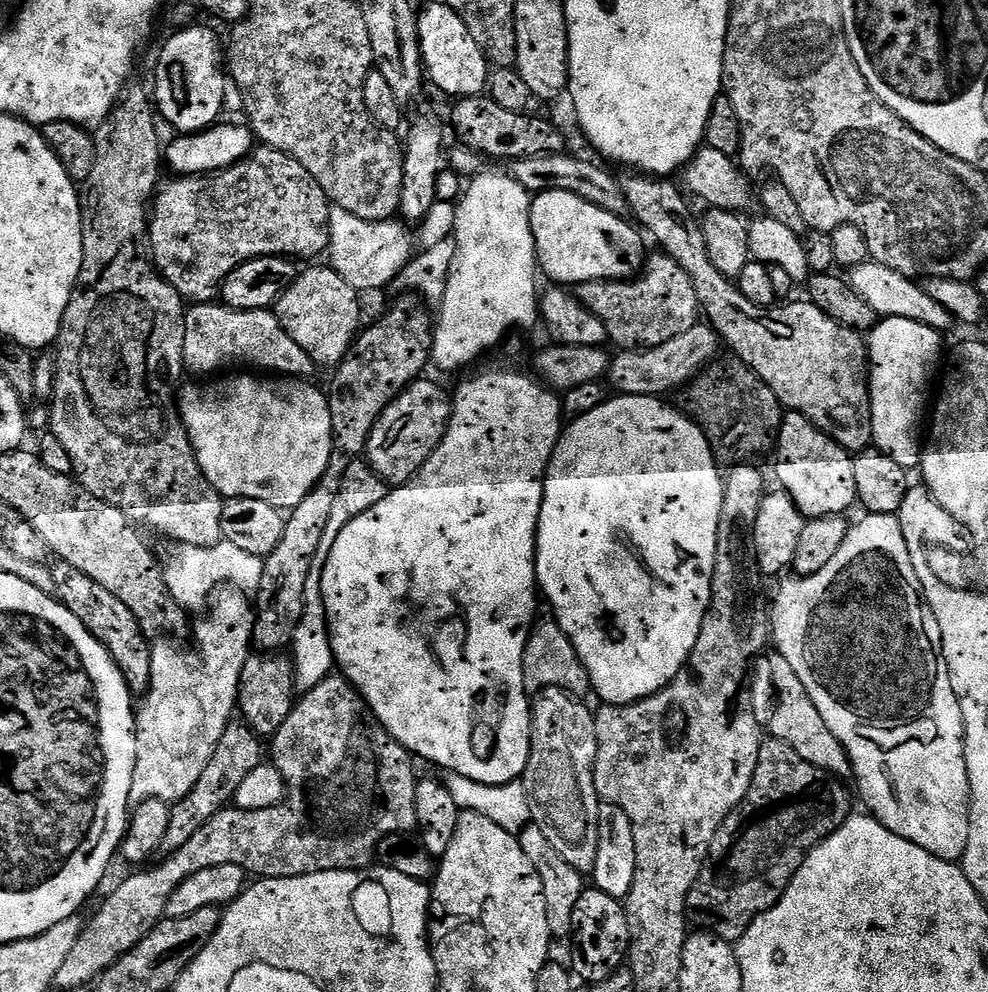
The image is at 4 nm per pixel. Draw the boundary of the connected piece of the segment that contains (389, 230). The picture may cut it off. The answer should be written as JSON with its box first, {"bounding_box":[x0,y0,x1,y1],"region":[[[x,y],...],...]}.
{"bounding_box":[330,207,414,294],"region":[[[333,207],[330,214],[330,260],[336,269],[357,293],[365,294],[371,288],[385,288],[408,265],[414,256],[412,240],[403,223],[391,220],[363,220],[346,210]]]}

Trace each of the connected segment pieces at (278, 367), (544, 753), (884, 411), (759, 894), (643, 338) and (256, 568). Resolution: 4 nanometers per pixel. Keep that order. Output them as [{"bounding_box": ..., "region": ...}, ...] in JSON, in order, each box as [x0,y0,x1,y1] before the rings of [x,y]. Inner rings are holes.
[{"bounding_box":[184,302,314,378],"region":[[[220,302],[192,304],[184,313],[184,329],[184,366],[189,373],[197,372],[200,378],[211,377],[208,376],[211,372],[220,372],[223,368],[277,372],[280,378],[308,378],[304,376],[314,371],[306,350],[282,330],[282,322],[278,322],[275,311],[266,308],[234,310]]]},{"bounding_box":[522,688,602,874],"region":[[[544,688],[541,692],[535,693],[534,699],[531,701],[532,745],[530,746],[530,758],[526,762],[522,783],[526,790],[526,798],[530,802],[531,823],[536,824],[538,830],[542,830],[542,834],[546,834],[550,846],[554,846],[554,850],[558,850],[558,854],[562,854],[562,858],[566,858],[566,862],[570,862],[570,866],[574,866],[581,874],[588,874],[591,873],[594,866],[594,858],[598,856],[598,814],[600,813],[602,801],[598,793],[596,793],[596,787],[594,786],[594,766],[596,765],[596,755],[598,754],[596,718],[593,709],[588,709],[584,703],[583,699],[572,696],[569,692],[563,692],[557,688]]]},{"bounding_box":[867,317,941,470],"region":[[[883,317],[867,333],[868,389],[872,403],[872,444],[905,470],[916,470],[922,455],[920,415],[927,402],[932,375],[940,364],[941,333],[910,318]]]},{"bounding_box":[687,738,853,942],"region":[[[764,738],[758,750],[758,766],[750,782],[750,790],[742,804],[728,815],[716,831],[708,848],[708,858],[700,868],[698,878],[688,895],[687,919],[697,929],[711,932],[723,940],[735,942],[763,912],[769,912],[782,897],[790,882],[796,877],[804,857],[817,848],[825,838],[833,836],[853,815],[852,796],[843,779],[831,776],[818,766],[810,766],[806,758],[794,754],[786,742]]]},{"bounding_box":[574,254,702,350],"region":[[[663,254],[649,255],[642,271],[631,280],[595,280],[585,284],[575,285],[574,295],[602,326],[606,326],[606,334],[609,341],[620,350],[639,350],[641,348],[653,348],[662,346],[662,342],[670,342],[678,334],[686,334],[702,316],[700,299],[694,294],[694,282],[682,266],[674,262],[674,258]]]},{"bounding_box":[162,539,264,610],"region":[[[221,539],[213,548],[199,548],[185,544],[172,546],[168,557],[163,557],[162,560],[166,586],[172,597],[185,610],[200,607],[203,609],[209,603],[212,593],[221,586],[231,586],[245,594],[256,593],[262,582],[263,569],[264,562],[261,557],[246,554],[246,550],[238,550],[238,546],[234,546],[226,539]]]}]

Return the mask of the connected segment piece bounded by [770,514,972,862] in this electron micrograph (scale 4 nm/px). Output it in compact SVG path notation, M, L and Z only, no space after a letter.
M864 514L864 515L861 515L861 517L862 517L862 518L861 518L861 520L860 520L860 521L858 521L858 522L857 522L857 524L855 524L855 523L853 523L853 524L852 524L852 525L851 525L851 527L849 527L849 530L848 530L848 533L847 533L847 534L846 534L846 542L842 542L842 547L841 547L841 548L840 548L840 549L838 549L838 554L834 554L834 558L830 558L830 562L826 562L826 566L822 566L822 570L818 570L818 574L810 574L810 575L809 575L809 576L796 576L796 577L795 577L795 578L791 578L791 579L792 579L792 580L784 580L784 579L781 579L781 580L780 580L780 581L779 581L779 583L780 583L780 582L781 582L781 584L780 584L780 589L778 589L778 590L777 590L777 592L776 592L776 600L775 600L775 596L774 596L774 603L773 603L773 604L772 604L772 605L771 605L771 608L770 608L770 636L771 636L771 639L772 639L772 640L773 640L773 641L774 641L774 644L775 644L775 640L776 640L776 648L775 648L775 651L776 651L776 652L777 652L777 653L779 653L779 655L781 655L781 656L784 656L784 657L785 657L785 658L786 658L786 662L790 662L790 666L794 666L794 674L798 674L798 678L802 678L802 686L806 686L806 694L810 694L810 698L811 698L811 699L812 699L812 701L813 701L813 702L814 702L814 706L818 706L818 714L822 714L822 719L824 719L824 720L825 720L825 721L826 721L826 726L830 726L830 734L834 734L834 738L838 738L838 742L842 742L842 746L843 746L843 747L844 747L844 749L846 749L846 751L848 751L848 757L849 757L849 758L850 758L850 762L851 762L851 763L852 763L852 770L853 770L853 773L854 773L854 781L855 781L855 780L856 780L856 784L857 784L857 786L858 786L858 787L860 787L860 796L861 796L861 798L862 798L862 799L864 799L864 804L865 804L865 806L866 806L866 807L868 807L868 808L865 808L865 809L867 809L867 811L868 811L868 812L869 812L869 813L871 813L871 815L873 815L873 816L875 816L875 818L876 818L876 821L877 821L877 822L879 822L879 824L881 824L881 825L882 825L882 826L886 826L886 830L890 830L890 831L891 831L891 832L893 832L893 833L894 833L894 834L898 834L898 838L906 838L906 842L914 842L914 846L922 846L922 850L926 850L926 851L927 851L927 852L929 852L929 853L930 853L930 854L934 854L934 855L935 855L935 856L937 856L937 857L938 857L938 858L942 858L942 859L943 859L943 860L951 860L951 861L953 861L953 862L960 862L960 861L963 861L963 858L964 858L964 851L965 851L965 850L966 850L966 842L967 842L967 841L968 841L968 839L969 839L969 838L970 838L970 818L969 818L969 817L968 817L968 805L969 805L969 803L970 803L970 801L971 801L971 799L972 799L972 795L971 795L971 794L970 794L970 782L969 782L969 781L968 781L968 767L967 767L967 766L966 766L966 758L965 758L965 757L964 757L964 719L963 719L963 718L962 718L962 706L961 706L961 705L960 705L960 703L959 703L959 702L958 702L958 698L957 698L957 697L956 697L956 695L955 695L955 694L954 694L954 686L950 686L950 674L949 674L949 673L948 673L948 667L947 667L947 666L946 666L946 662L945 662L945 661L944 661L944 647L943 647L943 646L942 646L942 634L941 634L941 633L940 633L940 631L939 631L939 630L938 630L938 618L934 618L934 610L933 610L933 609L932 609L932 607L931 607L931 606L930 606L930 605L929 605L929 604L928 604L928 603L927 603L927 602L926 602L926 601L925 601L925 600L924 600L924 594L923 594L923 592L921 592L921 591L920 591L920 583L919 583L919 582L918 582L918 574L914 574L914 562L910 562L910 550L909 550L909 549L908 549L908 547L907 547L907 546L906 546L906 538L902 538L902 530L901 530L901 529L900 529L900 518L899 518L899 515L895 515L895 516L887 516L887 515L886 515L886 514L878 514L878 515L877 515L877 516L874 516L874 515L871 515L871 514Z

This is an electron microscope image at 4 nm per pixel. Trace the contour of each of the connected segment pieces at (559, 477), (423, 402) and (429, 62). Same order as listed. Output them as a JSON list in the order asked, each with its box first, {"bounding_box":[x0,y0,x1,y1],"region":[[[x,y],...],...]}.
[{"bounding_box":[536,395,724,704],"region":[[[613,395],[605,400],[602,406],[590,410],[590,414],[582,414],[571,421],[572,424],[563,429],[560,433],[560,441],[556,443],[556,449],[552,455],[552,460],[548,464],[548,473],[544,476],[544,497],[542,498],[542,510],[540,511],[540,521],[536,527],[536,583],[539,591],[548,599],[548,604],[552,607],[551,615],[562,626],[562,630],[570,638],[574,650],[578,654],[580,661],[586,666],[588,677],[592,680],[591,691],[597,692],[601,696],[604,704],[633,704],[642,698],[652,696],[658,690],[662,690],[666,685],[678,675],[684,668],[684,663],[688,660],[688,655],[694,650],[694,642],[698,642],[698,634],[702,630],[702,622],[708,613],[710,598],[712,597],[712,579],[714,578],[714,554],[716,553],[716,543],[718,542],[718,518],[722,514],[722,498],[724,497],[724,481],[722,472],[716,469],[717,457],[708,444],[707,438],[702,434],[702,430],[693,420],[689,420],[679,407],[672,408],[663,399],[655,396],[622,396]]]},{"bounding_box":[366,380,452,486],"region":[[[413,380],[378,418],[368,439],[366,459],[385,484],[399,486],[407,484],[419,474],[420,469],[434,454],[442,442],[452,417],[452,402],[449,393],[444,393],[432,380]]]},{"bounding_box":[416,2,490,98],"region":[[[442,2],[428,4],[418,12],[416,21],[420,35],[420,56],[424,60],[424,71],[427,79],[440,92],[445,92],[451,98],[462,96],[478,96],[487,89],[490,65],[482,54],[478,42],[466,30],[466,22],[458,18],[450,6]]]}]

